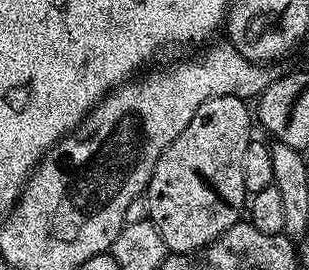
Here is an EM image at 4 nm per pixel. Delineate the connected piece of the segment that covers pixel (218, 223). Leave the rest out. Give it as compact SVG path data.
M226 94L225 96L217 96L205 100L197 108L197 112L189 120L187 127L181 132L181 136L177 136L167 147L164 148L163 154L157 160L157 164L151 173L151 179L145 191L147 200L147 218L157 228L157 232L161 232L161 240L165 240L168 251L173 254L193 254L196 250L202 250L204 246L215 241L227 227L232 226L235 222L240 221L242 212L245 210L245 202L243 206L243 198L245 199L245 191L243 189L243 177L241 176L241 156L245 156L245 148L247 143L252 141L251 122L253 126L253 114L247 111L248 103L242 98L236 98L234 94Z

